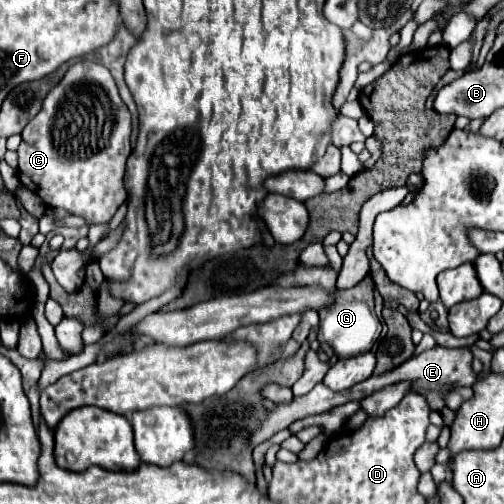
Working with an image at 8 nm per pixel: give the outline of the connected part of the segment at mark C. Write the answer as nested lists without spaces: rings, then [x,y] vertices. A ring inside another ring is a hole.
[[[77,62],[51,88],[39,114],[21,132],[19,180],[51,208],[67,208],[91,224],[109,222],[125,202],[125,162],[131,154],[131,114],[119,98],[111,72],[99,62]],[[57,120],[57,146],[55,146]]]

